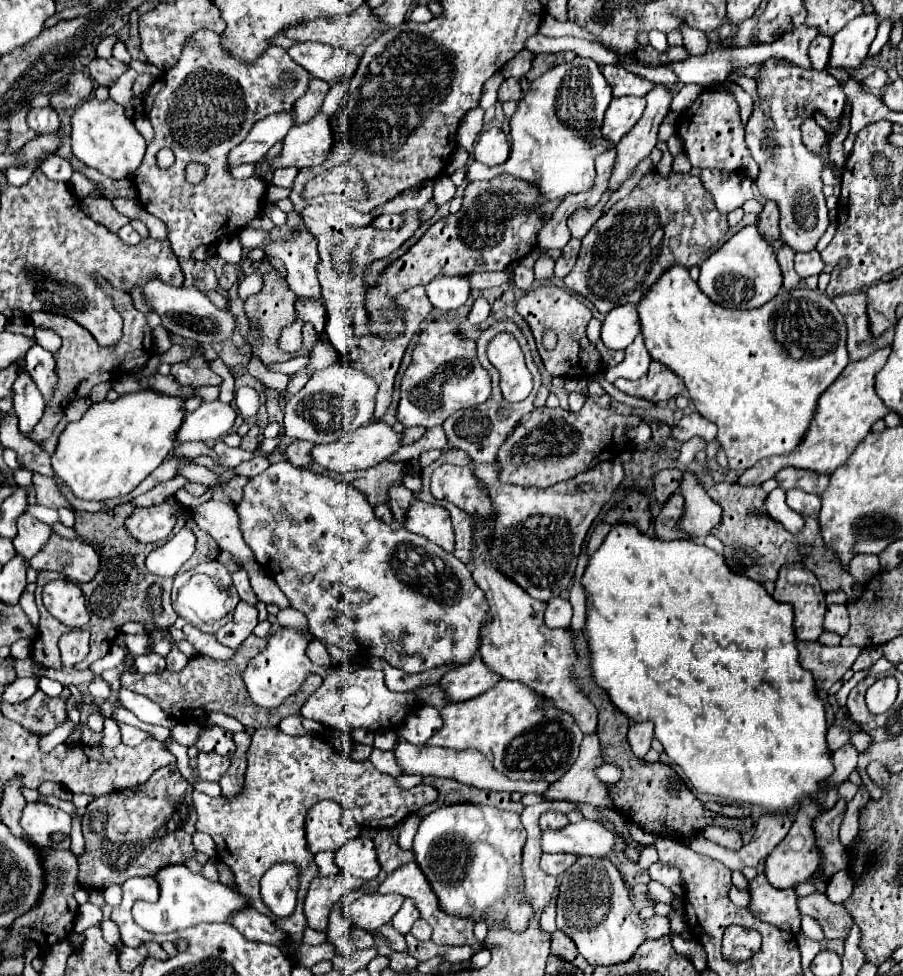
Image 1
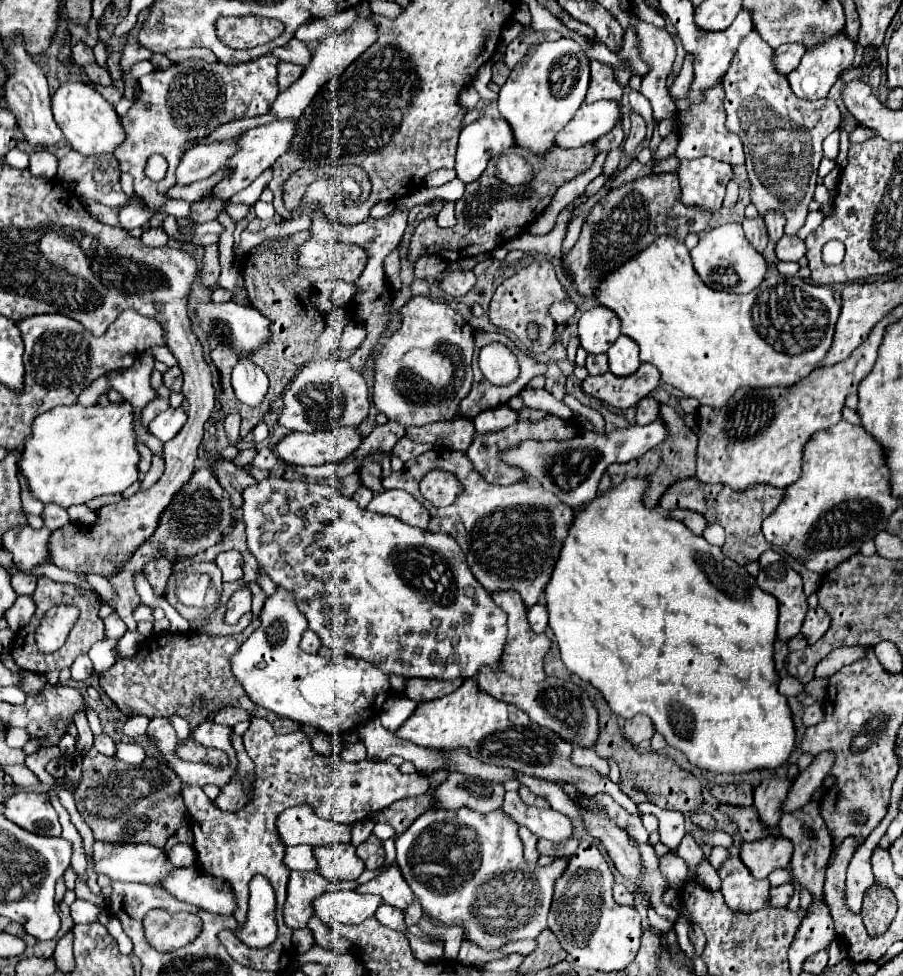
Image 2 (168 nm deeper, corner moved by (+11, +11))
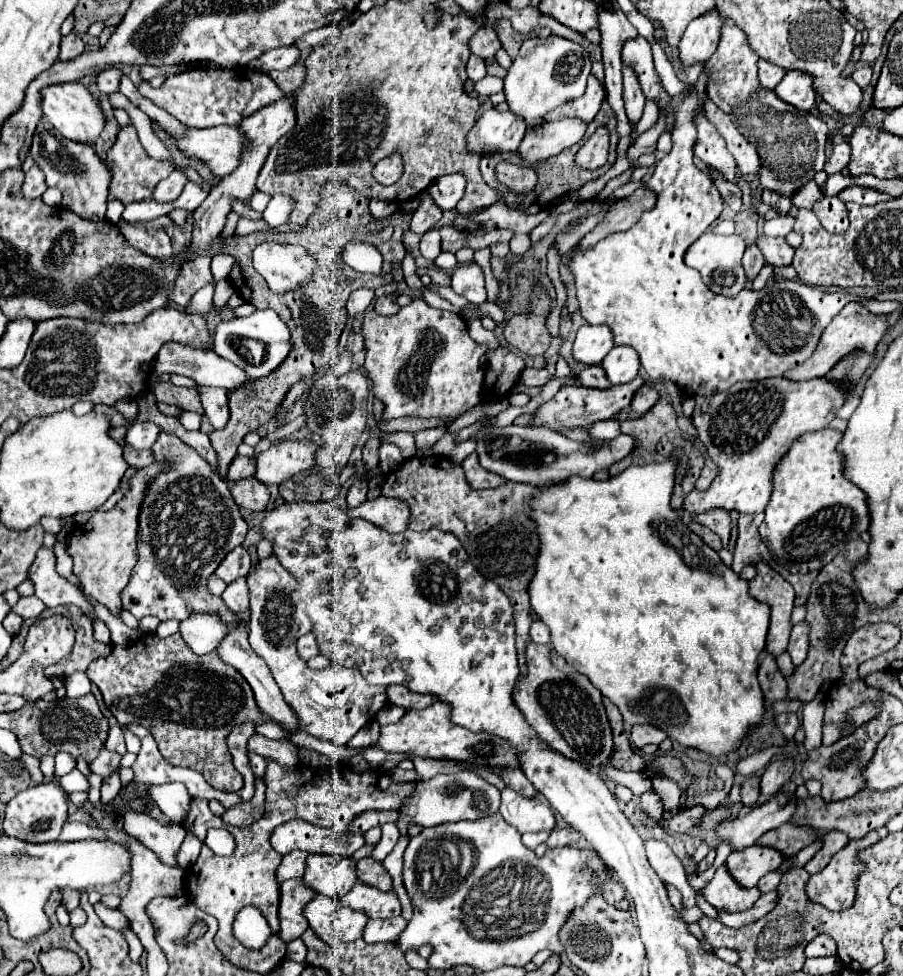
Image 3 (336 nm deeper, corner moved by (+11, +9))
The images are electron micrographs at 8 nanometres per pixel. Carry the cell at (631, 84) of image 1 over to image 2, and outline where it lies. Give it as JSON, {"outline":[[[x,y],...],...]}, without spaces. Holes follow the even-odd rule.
{"outline":[[[592,61],[590,63],[590,87],[588,87],[584,103],[594,103],[602,99],[620,101],[622,95],[624,95],[624,89],[614,79],[612,67],[600,61]]]}

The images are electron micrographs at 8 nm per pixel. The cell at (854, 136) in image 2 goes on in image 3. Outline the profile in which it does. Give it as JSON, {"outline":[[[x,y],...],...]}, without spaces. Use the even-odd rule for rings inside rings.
{"outline":[[[844,139],[844,141],[840,141],[838,145],[834,145],[834,153],[832,153],[832,157],[826,161],[824,171],[826,171],[828,175],[840,173],[840,171],[846,167],[848,161],[850,161],[850,143]]]}

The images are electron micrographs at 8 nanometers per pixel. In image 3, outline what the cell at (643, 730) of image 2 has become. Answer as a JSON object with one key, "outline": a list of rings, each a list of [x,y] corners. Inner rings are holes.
{"outline":[[[634,725],[632,727],[632,733],[630,733],[630,741],[634,743],[634,747],[642,747],[646,743],[662,743],[666,739],[664,731],[660,731],[658,727],[654,725]]]}

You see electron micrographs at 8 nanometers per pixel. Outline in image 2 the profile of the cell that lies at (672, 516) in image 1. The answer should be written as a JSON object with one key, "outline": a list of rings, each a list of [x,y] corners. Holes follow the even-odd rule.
{"outline":[[[674,509],[674,511],[670,511],[670,517],[682,521],[682,523],[684,523],[692,533],[696,533],[696,535],[702,535],[704,529],[706,529],[706,525],[708,525],[708,521],[706,521],[700,513],[686,511],[686,509]]]}

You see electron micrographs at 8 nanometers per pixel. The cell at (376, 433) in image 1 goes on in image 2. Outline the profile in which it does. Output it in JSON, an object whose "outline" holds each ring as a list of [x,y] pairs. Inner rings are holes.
{"outline":[[[330,429],[314,433],[290,433],[276,447],[284,463],[324,465],[340,463],[362,443],[358,429]]]}

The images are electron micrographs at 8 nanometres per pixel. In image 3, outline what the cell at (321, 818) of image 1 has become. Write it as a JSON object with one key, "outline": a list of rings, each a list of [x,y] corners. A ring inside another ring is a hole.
{"outline":[[[292,819],[274,829],[270,843],[282,855],[294,849],[302,849],[308,853],[350,857],[364,845],[364,837],[360,833],[334,833],[332,829]]]}

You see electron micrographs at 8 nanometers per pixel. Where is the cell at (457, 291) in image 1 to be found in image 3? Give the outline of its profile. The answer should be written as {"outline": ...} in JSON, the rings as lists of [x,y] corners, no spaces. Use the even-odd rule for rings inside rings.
{"outline":[[[466,263],[458,267],[452,275],[452,289],[466,297],[470,303],[484,303],[486,301],[486,289],[484,289],[484,275],[480,265]]]}

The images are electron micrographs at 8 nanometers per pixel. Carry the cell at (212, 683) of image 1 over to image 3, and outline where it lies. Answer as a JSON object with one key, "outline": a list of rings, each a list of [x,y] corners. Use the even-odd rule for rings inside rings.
{"outline":[[[150,633],[128,647],[114,647],[108,657],[92,661],[86,675],[98,685],[106,707],[120,725],[138,723],[154,733],[168,763],[200,771],[220,791],[242,787],[242,777],[232,765],[224,739],[236,723],[252,721],[260,725],[272,719],[256,705],[248,681],[234,667],[228,667],[216,651],[200,657],[184,643],[180,633],[166,639]]]}

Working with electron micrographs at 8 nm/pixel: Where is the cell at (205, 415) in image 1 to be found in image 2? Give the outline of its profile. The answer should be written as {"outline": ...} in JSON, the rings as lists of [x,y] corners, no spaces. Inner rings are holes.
{"outline":[[[178,407],[178,409],[166,409],[166,411],[158,413],[150,421],[148,429],[160,441],[170,441],[184,427],[184,423],[186,423],[186,413]]]}

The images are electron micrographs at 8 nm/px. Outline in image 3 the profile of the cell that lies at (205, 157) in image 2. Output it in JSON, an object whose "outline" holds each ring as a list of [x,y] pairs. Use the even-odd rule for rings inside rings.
{"outline":[[[174,169],[174,171],[170,173],[170,177],[166,177],[164,181],[160,181],[160,183],[156,185],[152,197],[154,197],[156,201],[172,201],[172,199],[176,199],[176,197],[182,193],[182,189],[184,189],[186,183],[188,183],[186,173]]]}

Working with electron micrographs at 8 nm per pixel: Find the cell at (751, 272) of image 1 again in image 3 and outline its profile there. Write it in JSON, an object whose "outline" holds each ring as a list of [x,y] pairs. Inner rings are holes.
{"outline":[[[706,231],[698,241],[694,241],[690,245],[690,249],[686,251],[686,265],[694,267],[700,271],[704,283],[714,291],[714,293],[720,293],[720,295],[728,295],[728,297],[734,297],[738,295],[742,289],[746,289],[748,285],[748,277],[746,277],[746,271],[742,267],[742,255],[744,255],[744,249],[746,249],[746,243],[740,235],[714,235],[712,231]]]}

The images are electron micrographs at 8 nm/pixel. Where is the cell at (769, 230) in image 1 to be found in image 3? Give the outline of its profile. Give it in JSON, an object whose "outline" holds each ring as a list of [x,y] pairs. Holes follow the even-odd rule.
{"outline":[[[750,243],[746,247],[746,253],[744,253],[744,269],[746,269],[746,275],[748,275],[750,281],[758,275],[758,271],[762,269],[762,265],[764,265],[762,251],[756,247],[756,243]]]}

